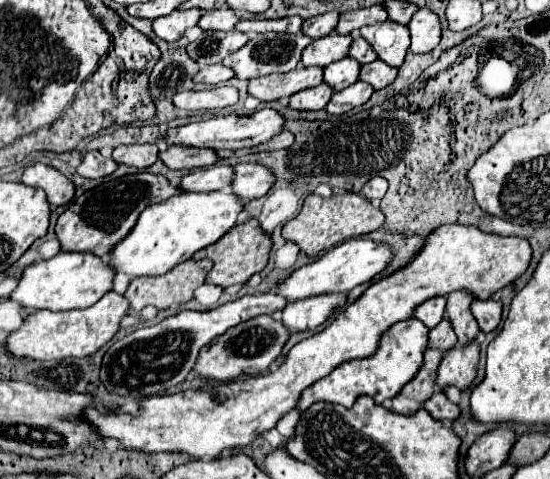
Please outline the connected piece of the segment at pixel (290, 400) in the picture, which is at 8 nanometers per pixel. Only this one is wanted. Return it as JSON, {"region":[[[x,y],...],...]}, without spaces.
{"region":[[[441,225],[433,233],[425,237],[423,247],[415,253],[409,265],[397,269],[395,273],[381,277],[379,281],[371,283],[363,291],[359,299],[355,299],[349,307],[345,307],[331,325],[327,325],[321,333],[315,333],[303,341],[299,341],[285,357],[285,361],[279,365],[277,371],[247,379],[237,379],[229,383],[217,383],[215,387],[203,389],[203,391],[183,391],[175,395],[153,395],[147,397],[141,403],[139,417],[131,417],[123,411],[115,415],[103,415],[97,409],[85,409],[83,417],[89,419],[97,429],[99,435],[105,439],[117,439],[125,449],[141,449],[145,453],[187,453],[195,459],[217,459],[223,449],[233,447],[245,447],[251,445],[263,431],[269,431],[277,427],[277,421],[287,415],[291,409],[295,409],[301,393],[315,383],[317,379],[329,375],[329,371],[345,361],[369,357],[377,351],[379,337],[389,325],[403,321],[407,317],[413,317],[413,311],[419,303],[423,303],[429,297],[435,295],[447,295],[451,291],[467,289],[477,299],[491,299],[491,295],[509,283],[513,283],[517,277],[521,277],[531,261],[531,245],[527,239],[521,237],[501,237],[493,233],[483,233],[477,227],[471,225]]]}

